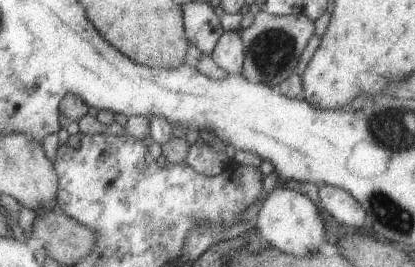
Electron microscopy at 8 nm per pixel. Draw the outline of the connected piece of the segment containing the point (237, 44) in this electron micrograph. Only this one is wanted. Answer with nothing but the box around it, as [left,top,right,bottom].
[210,30,244,75]

